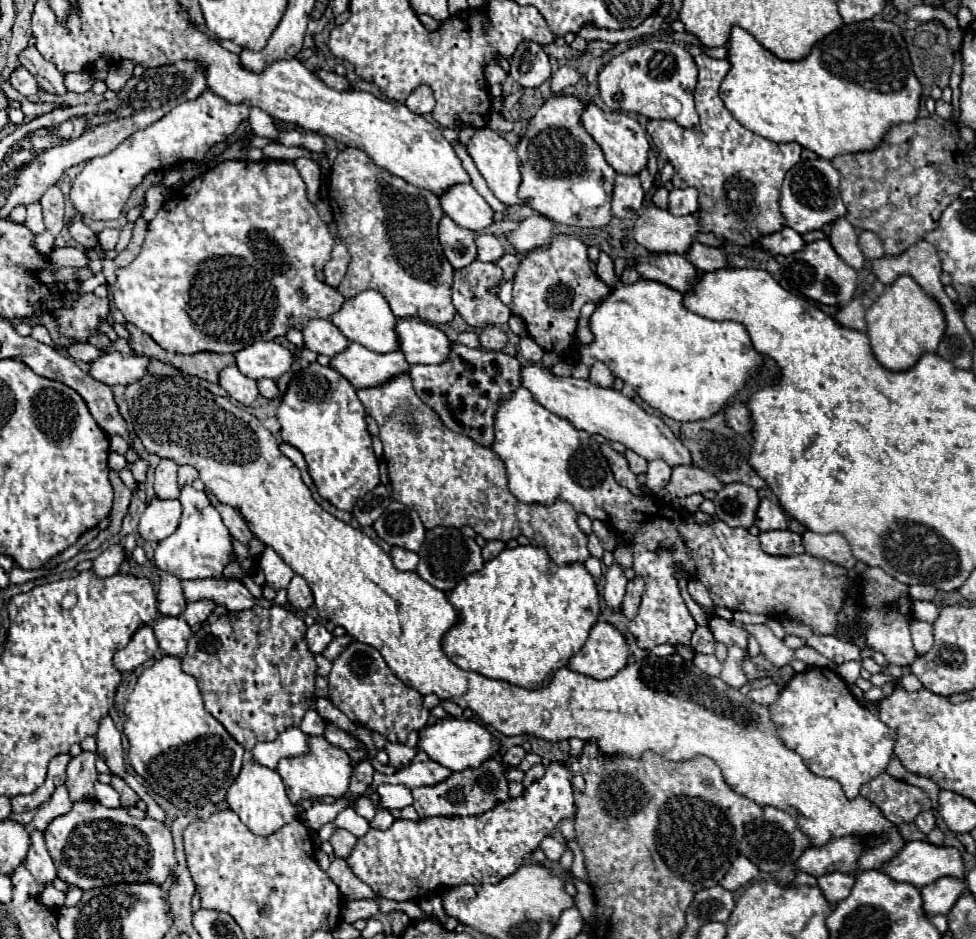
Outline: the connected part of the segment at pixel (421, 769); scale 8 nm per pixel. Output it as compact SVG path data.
M433 760L411 762L409 766L405 766L403 770L399 770L393 776L385 776L381 772L375 772L371 788L375 790L383 782L383 784L401 784L401 786L413 790L417 786L433 786L433 784L439 784L439 782L443 782L449 776L451 776L451 770L447 770L445 766L441 766L441 764L433 762Z

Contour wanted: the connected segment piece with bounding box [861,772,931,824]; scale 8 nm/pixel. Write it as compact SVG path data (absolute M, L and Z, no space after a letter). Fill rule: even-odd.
M881 772L877 778L863 784L861 796L881 808L885 818L893 824L913 822L915 814L931 808L931 800L921 788L897 780L887 772Z

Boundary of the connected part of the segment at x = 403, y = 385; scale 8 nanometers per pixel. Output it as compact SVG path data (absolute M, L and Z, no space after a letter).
M407 374L395 376L393 380L389 380L383 386L357 390L357 396L379 426L379 438L383 442L387 472L389 472L389 482L391 482L391 496L395 500L403 502L405 506L417 510L425 528L471 526L485 540L503 540L503 542L513 540L523 534L531 540L533 546L543 548L547 552L547 556L551 558L551 562L557 566L565 566L565 564L573 564L573 562L583 564L589 558L587 536L577 526L579 514L575 512L575 508L561 500L551 506L519 502L507 488L505 464L501 462L501 458L491 448L483 448L477 442L473 442L471 438L447 430L439 422L437 414L425 402L421 402L421 398L415 394L415 390L411 386L411 378Z

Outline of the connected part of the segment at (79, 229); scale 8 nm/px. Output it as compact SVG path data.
M79 218L73 220L73 224L69 226L69 232L71 232L71 236L73 236L85 250L91 250L91 248L97 246L97 236L95 236L95 232L93 232L89 226L85 226Z

